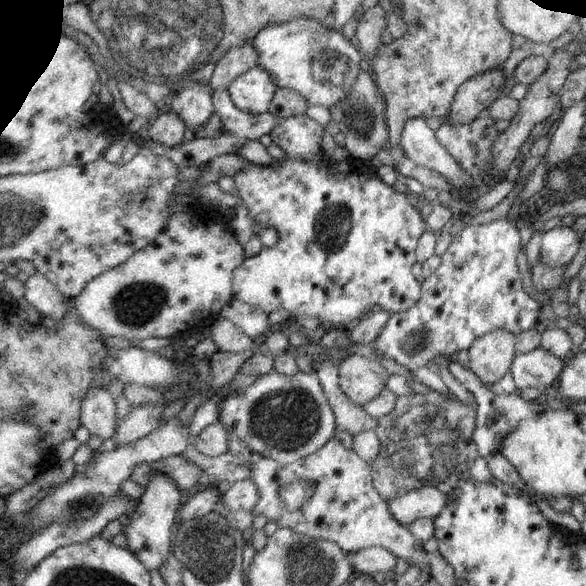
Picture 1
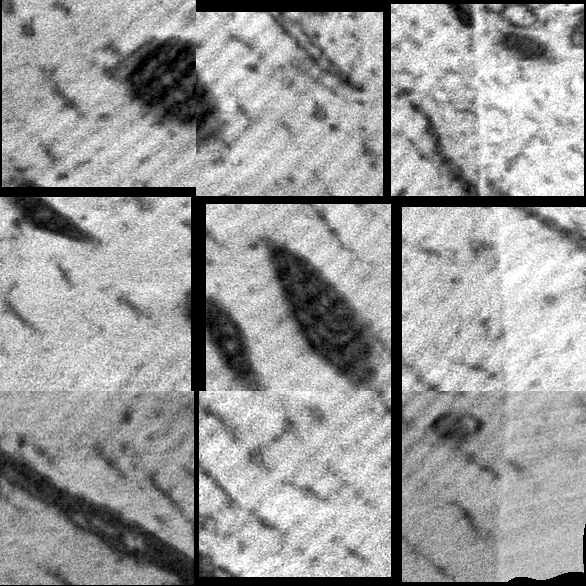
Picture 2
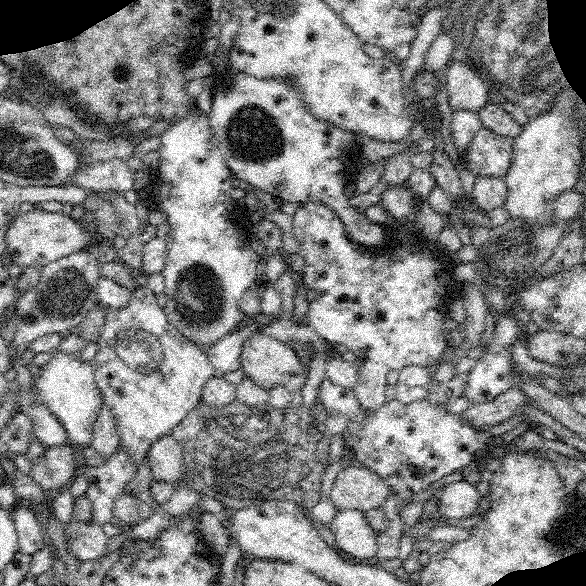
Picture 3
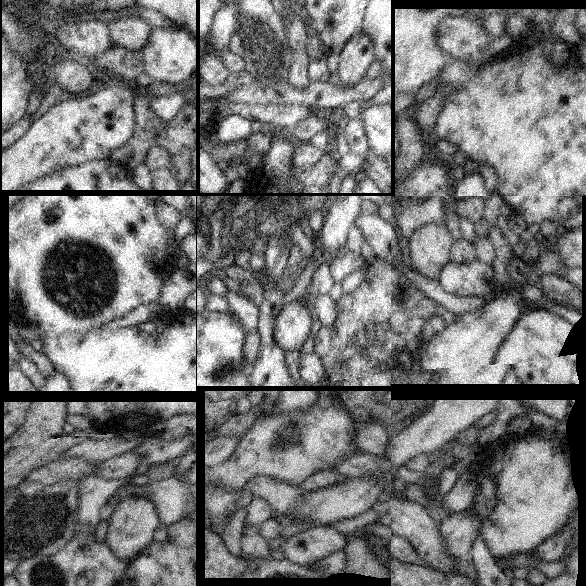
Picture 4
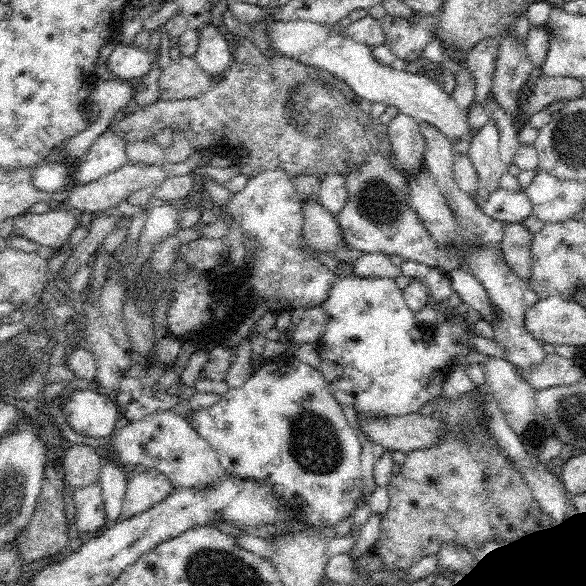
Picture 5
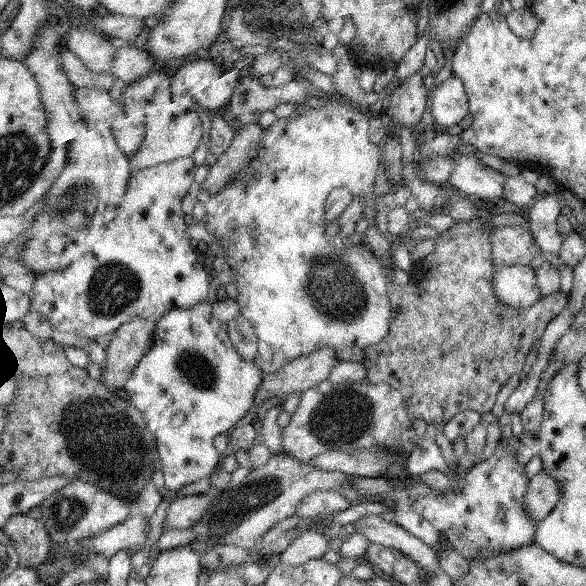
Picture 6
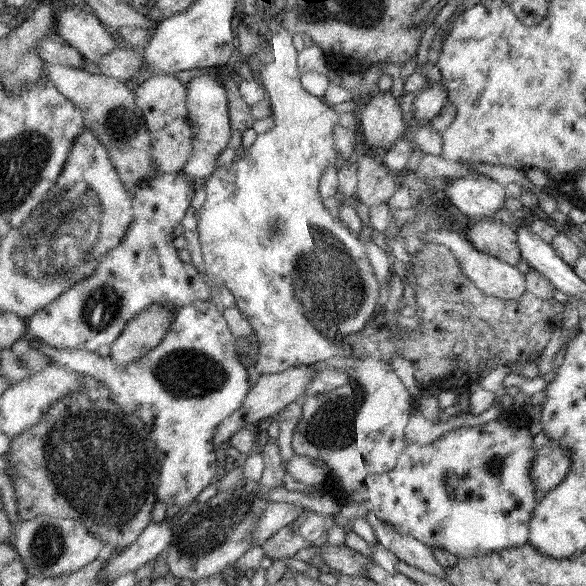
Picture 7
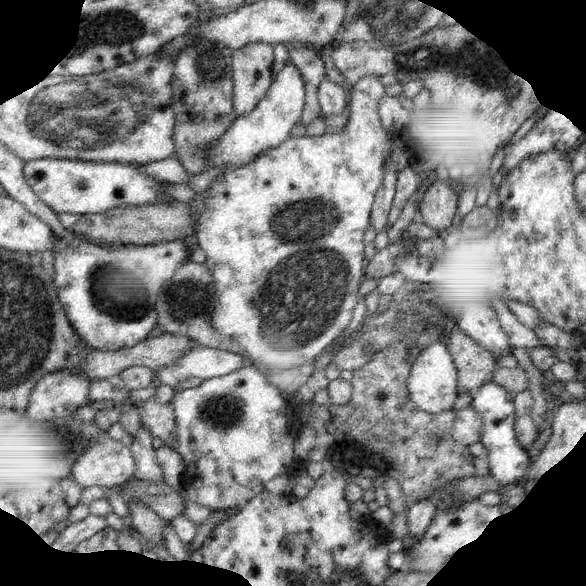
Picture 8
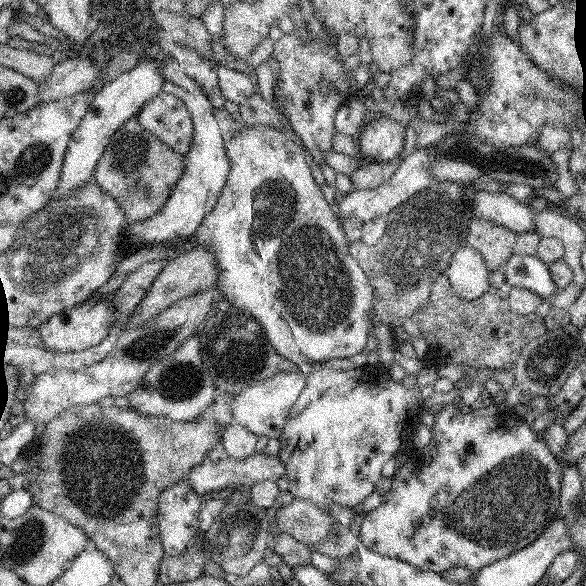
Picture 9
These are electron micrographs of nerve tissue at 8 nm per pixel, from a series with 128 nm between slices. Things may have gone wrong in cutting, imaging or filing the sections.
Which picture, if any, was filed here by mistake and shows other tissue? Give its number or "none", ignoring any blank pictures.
2

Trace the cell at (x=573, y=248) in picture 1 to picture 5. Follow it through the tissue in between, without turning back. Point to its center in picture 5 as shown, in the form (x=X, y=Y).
(x=127, y=62)

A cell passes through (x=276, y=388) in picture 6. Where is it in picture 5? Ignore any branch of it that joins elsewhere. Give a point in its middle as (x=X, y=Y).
(x=320, y=230)

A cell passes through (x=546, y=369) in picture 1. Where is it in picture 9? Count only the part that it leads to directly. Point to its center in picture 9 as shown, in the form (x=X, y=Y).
(x=468, y=272)

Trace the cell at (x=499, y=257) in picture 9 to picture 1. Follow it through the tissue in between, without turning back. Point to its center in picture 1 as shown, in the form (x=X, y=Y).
(x=490, y=358)

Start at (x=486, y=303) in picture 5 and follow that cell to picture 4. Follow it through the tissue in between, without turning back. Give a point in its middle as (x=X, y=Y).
(x=215, y=451)

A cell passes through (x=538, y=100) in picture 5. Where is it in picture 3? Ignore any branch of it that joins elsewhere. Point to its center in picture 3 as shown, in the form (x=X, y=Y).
(x=51, y=471)

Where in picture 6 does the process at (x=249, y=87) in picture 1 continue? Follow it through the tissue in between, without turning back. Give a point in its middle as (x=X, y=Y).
(x=196, y=82)

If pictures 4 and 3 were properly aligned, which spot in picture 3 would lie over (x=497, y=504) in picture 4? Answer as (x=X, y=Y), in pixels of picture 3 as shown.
(x=148, y=581)

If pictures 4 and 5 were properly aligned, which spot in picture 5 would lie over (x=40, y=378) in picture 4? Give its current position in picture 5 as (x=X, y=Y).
(x=405, y=449)

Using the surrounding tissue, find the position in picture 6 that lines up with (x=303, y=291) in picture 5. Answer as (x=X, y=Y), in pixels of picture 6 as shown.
(x=270, y=323)

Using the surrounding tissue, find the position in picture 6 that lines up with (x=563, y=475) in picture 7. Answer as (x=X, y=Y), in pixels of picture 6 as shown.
(x=569, y=490)

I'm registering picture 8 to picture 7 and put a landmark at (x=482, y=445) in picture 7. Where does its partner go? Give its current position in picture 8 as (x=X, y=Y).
(x=331, y=538)

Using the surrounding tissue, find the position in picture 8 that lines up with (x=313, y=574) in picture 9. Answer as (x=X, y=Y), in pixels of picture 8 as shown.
(x=138, y=524)

